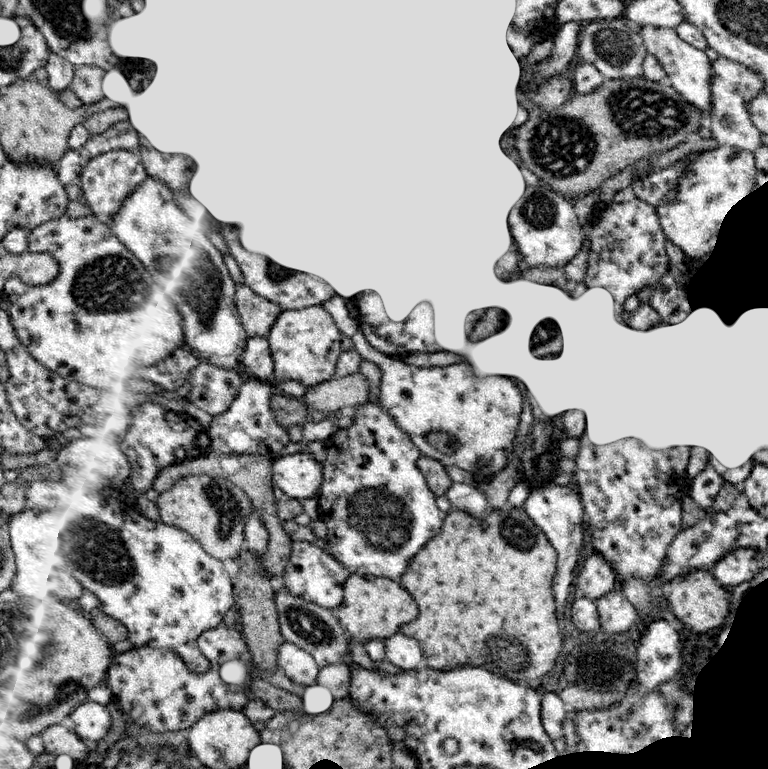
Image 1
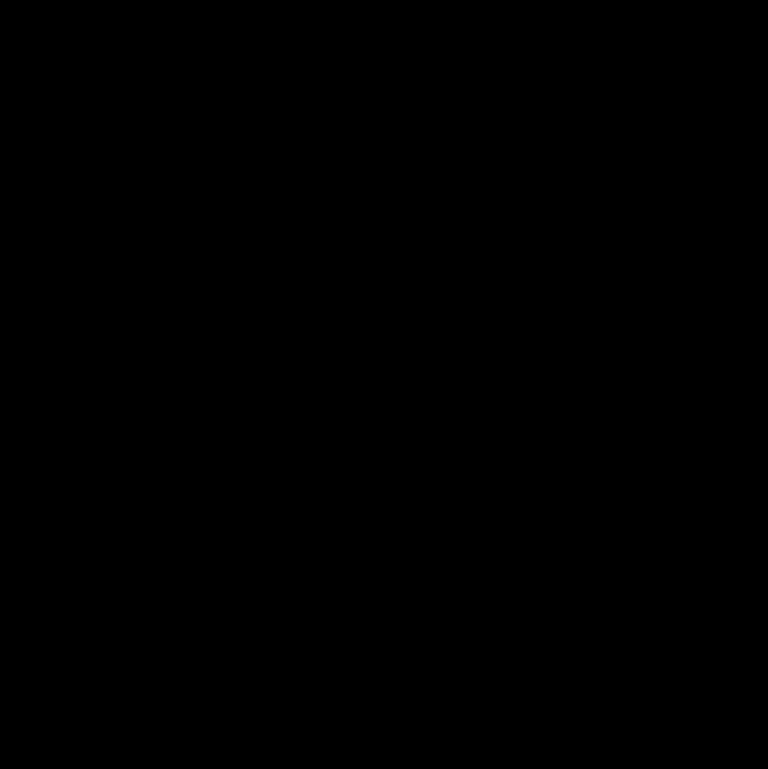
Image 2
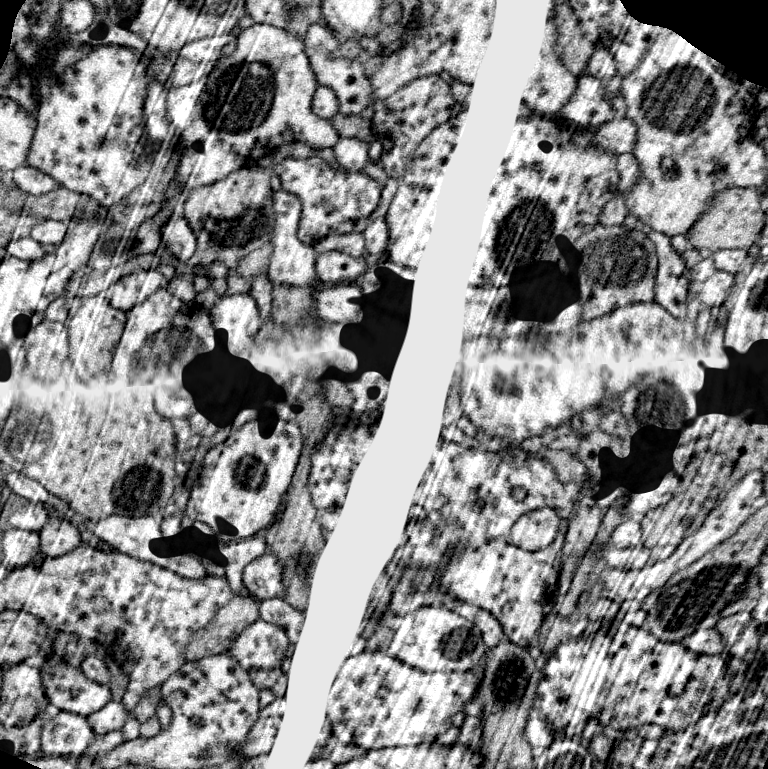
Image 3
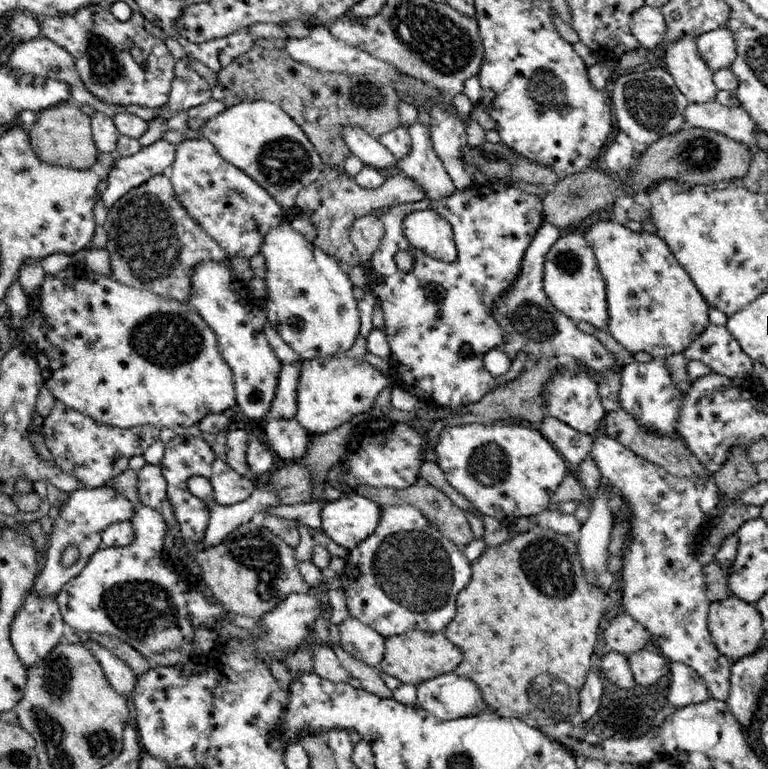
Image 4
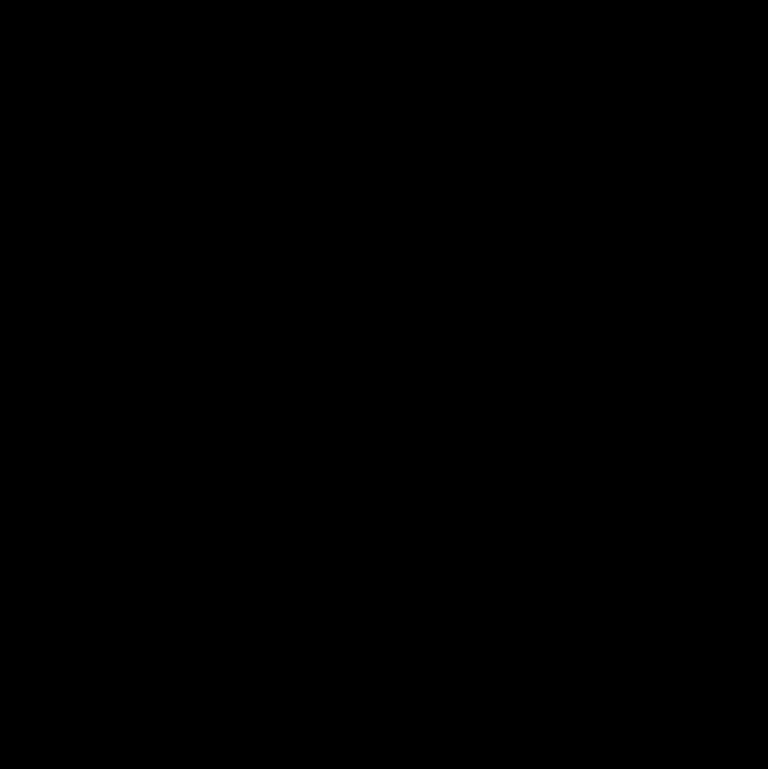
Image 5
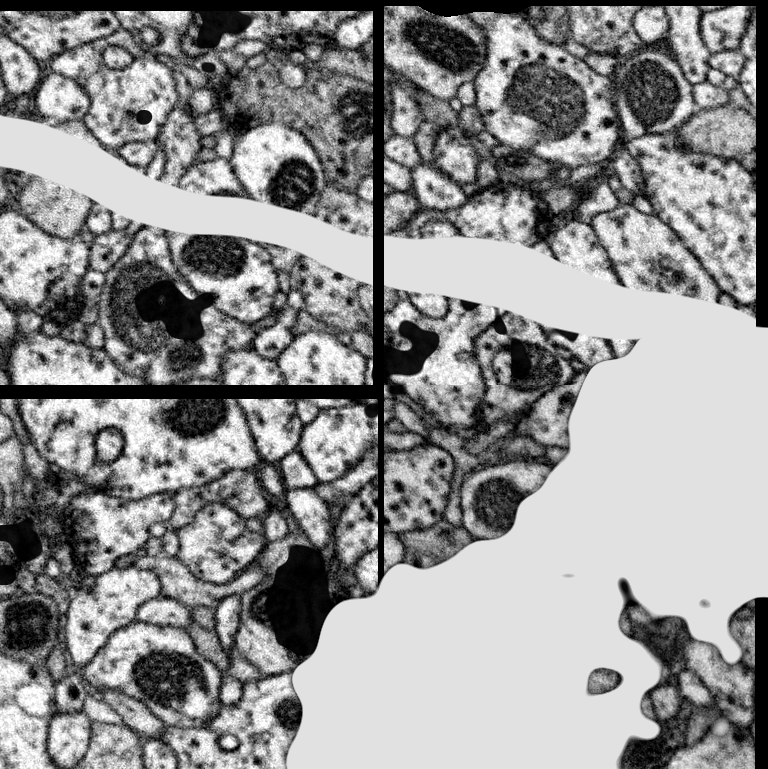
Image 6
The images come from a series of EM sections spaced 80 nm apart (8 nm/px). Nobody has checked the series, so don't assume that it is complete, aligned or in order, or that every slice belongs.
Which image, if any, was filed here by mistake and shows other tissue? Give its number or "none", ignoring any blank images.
none

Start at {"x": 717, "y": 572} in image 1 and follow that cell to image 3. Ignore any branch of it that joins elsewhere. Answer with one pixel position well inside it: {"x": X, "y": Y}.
{"x": 21, "y": 700}

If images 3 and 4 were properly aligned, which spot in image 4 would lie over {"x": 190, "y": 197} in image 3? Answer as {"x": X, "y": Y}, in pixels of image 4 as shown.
{"x": 253, "y": 616}

